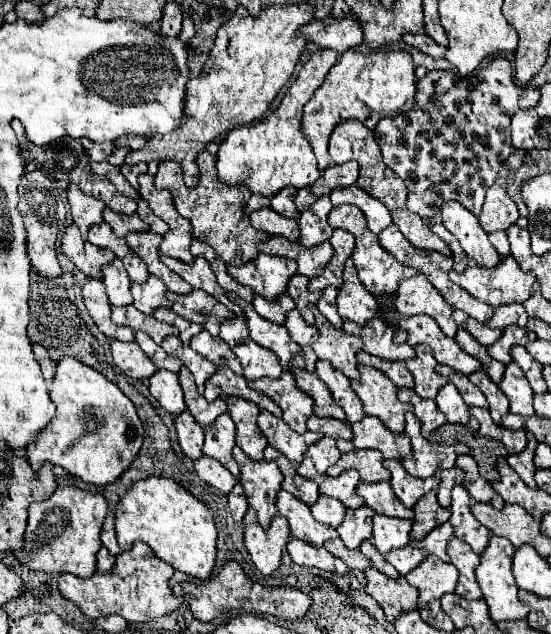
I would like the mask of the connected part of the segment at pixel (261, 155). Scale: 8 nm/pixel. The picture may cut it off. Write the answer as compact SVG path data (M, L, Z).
M318 49L310 55L308 63L300 69L300 75L290 85L282 103L262 121L256 121L246 127L232 129L226 139L220 143L220 151L216 157L216 169L220 181L228 185L244 183L252 193L272 197L282 187L308 187L318 177L316 157L312 153L310 141L302 133L302 107L310 101L314 91L320 87L330 67L336 63L338 53L332 49Z

